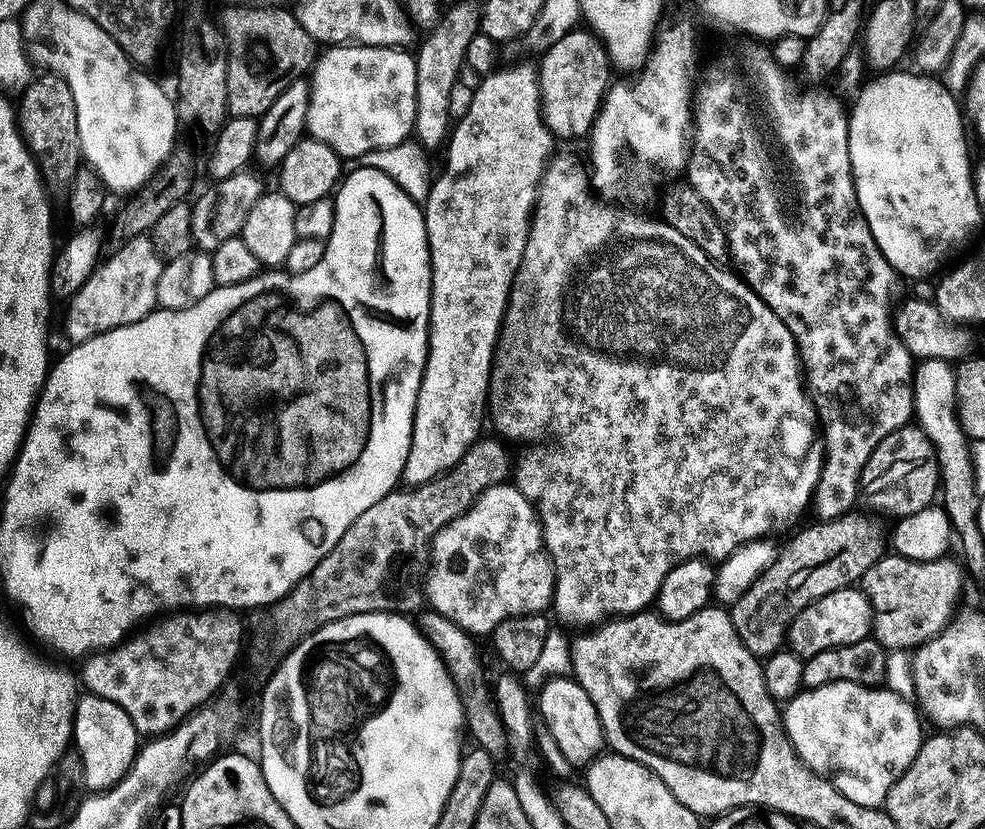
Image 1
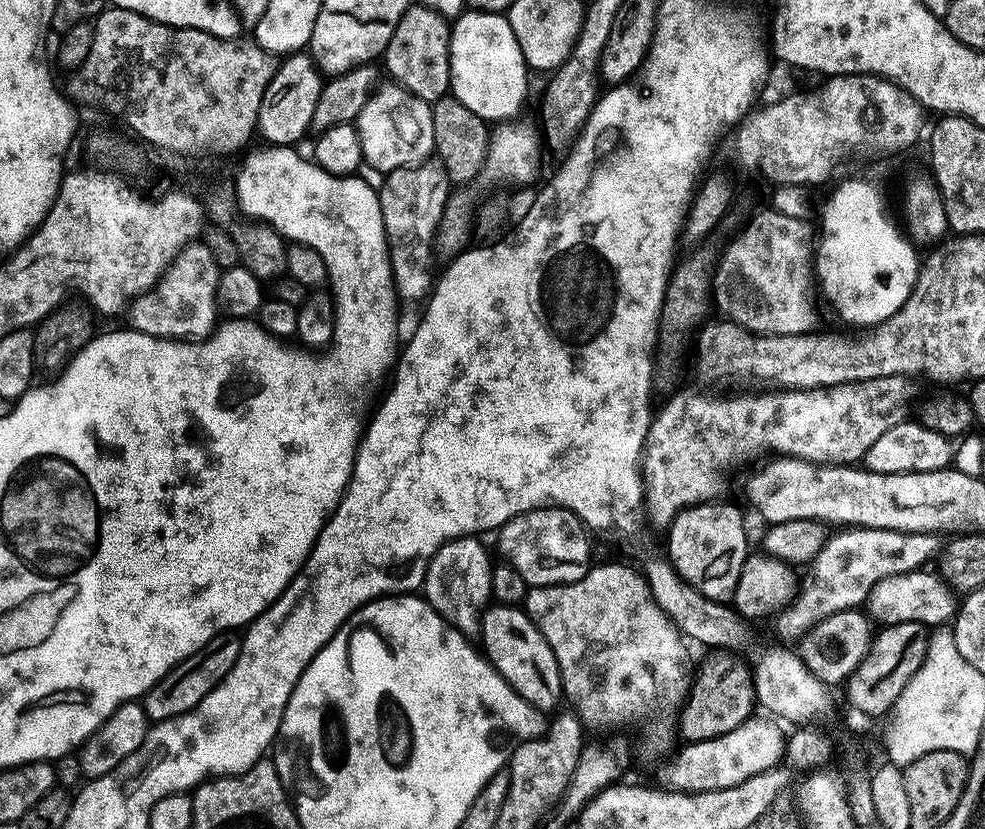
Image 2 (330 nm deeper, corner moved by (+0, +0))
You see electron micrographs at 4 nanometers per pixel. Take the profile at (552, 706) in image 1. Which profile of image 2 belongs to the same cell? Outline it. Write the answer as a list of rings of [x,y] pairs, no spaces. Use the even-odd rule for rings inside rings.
[[[485,607],[479,630],[479,635],[484,636],[483,651],[487,659],[500,673],[500,677],[512,687],[512,691],[526,698],[527,704],[541,713],[551,713],[557,707],[555,704],[562,700],[560,667],[554,658],[554,650],[548,645],[544,635],[536,629],[536,624],[523,607],[492,607]]]

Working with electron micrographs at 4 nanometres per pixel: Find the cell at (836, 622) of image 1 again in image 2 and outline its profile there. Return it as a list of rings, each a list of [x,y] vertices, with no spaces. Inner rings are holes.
[[[926,571],[902,573],[878,581],[869,592],[866,601],[866,610],[871,619],[876,622],[881,620],[879,623],[884,626],[898,622],[918,622],[929,626],[947,625],[958,611],[957,593],[944,576],[935,571],[933,573]]]

